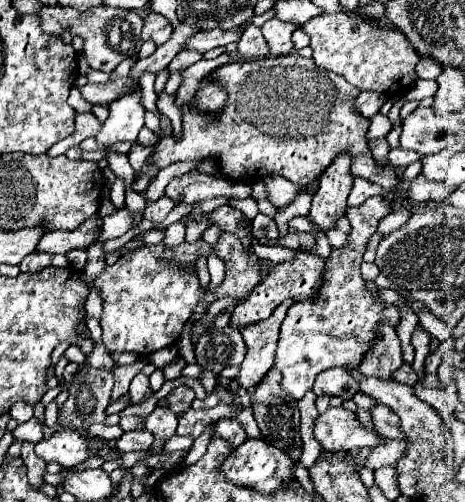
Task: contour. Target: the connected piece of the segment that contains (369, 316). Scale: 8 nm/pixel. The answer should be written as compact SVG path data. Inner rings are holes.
M373 196L365 200L361 206L347 206L347 218L351 222L347 248L331 252L329 260L325 262L325 284L321 288L319 300L295 302L289 308L289 314L281 324L281 334L275 352L275 370L283 374L281 390L287 392L289 396L299 400L307 390L311 390L315 376L321 370L359 364L375 338L377 322L389 322L397 326L399 322L397 308L395 306L383 308L383 304L377 304L371 298L371 292L365 288L359 272L365 244L377 230L379 220L389 212L391 208L381 196Z

